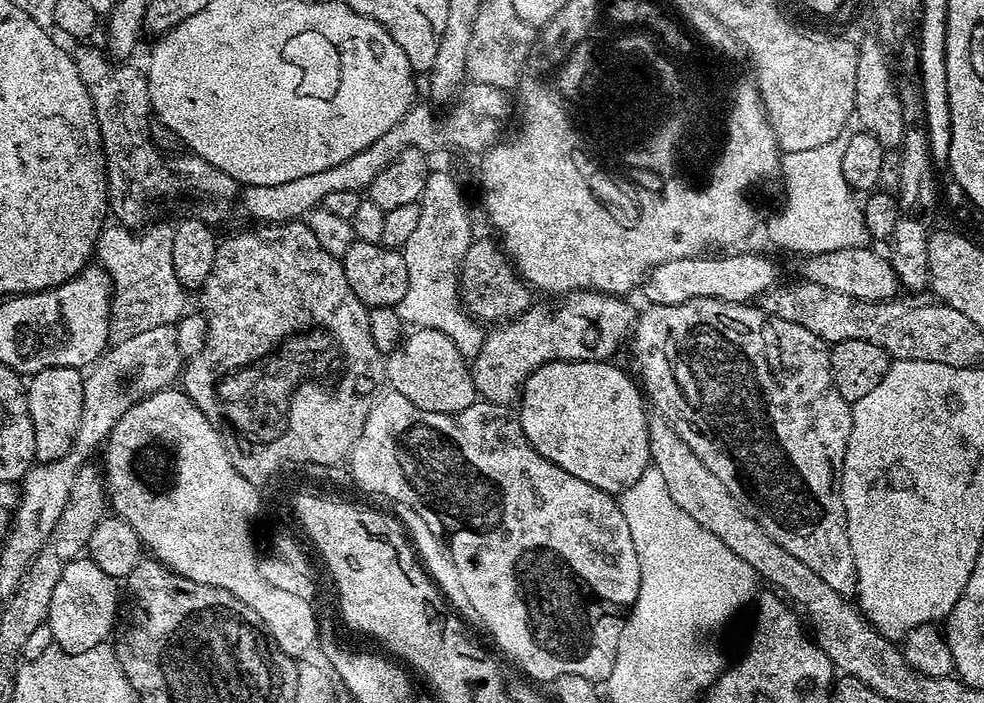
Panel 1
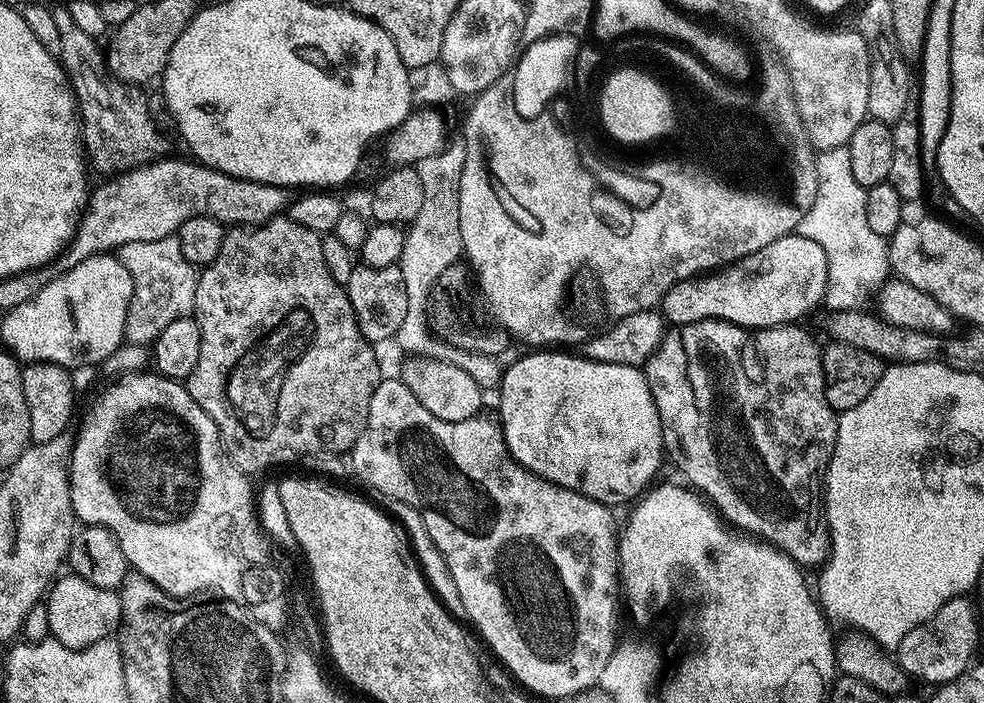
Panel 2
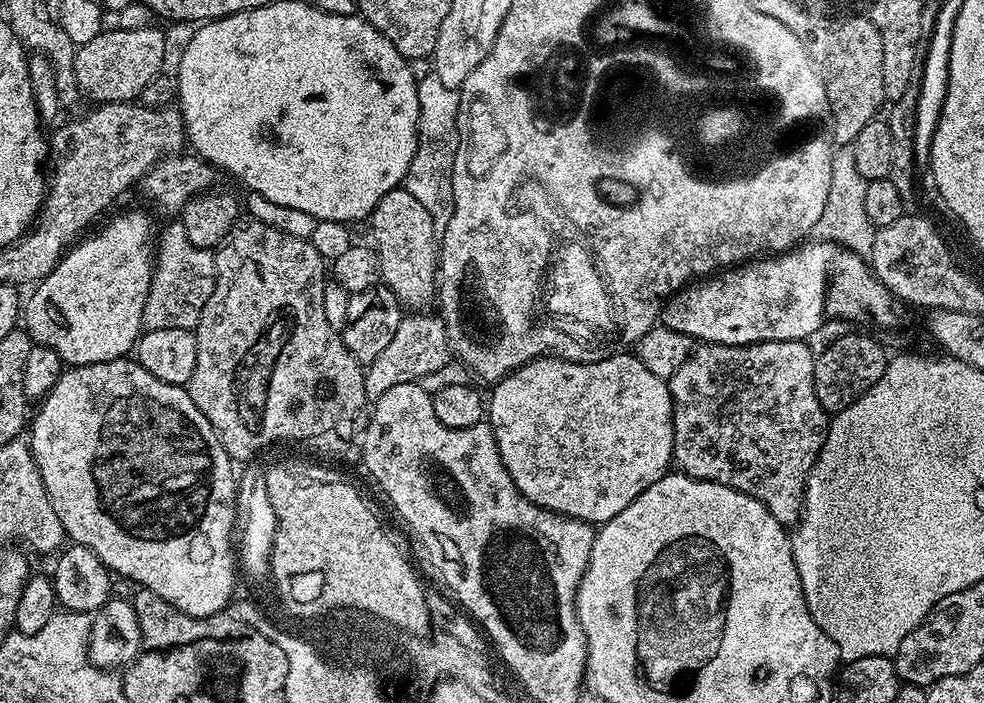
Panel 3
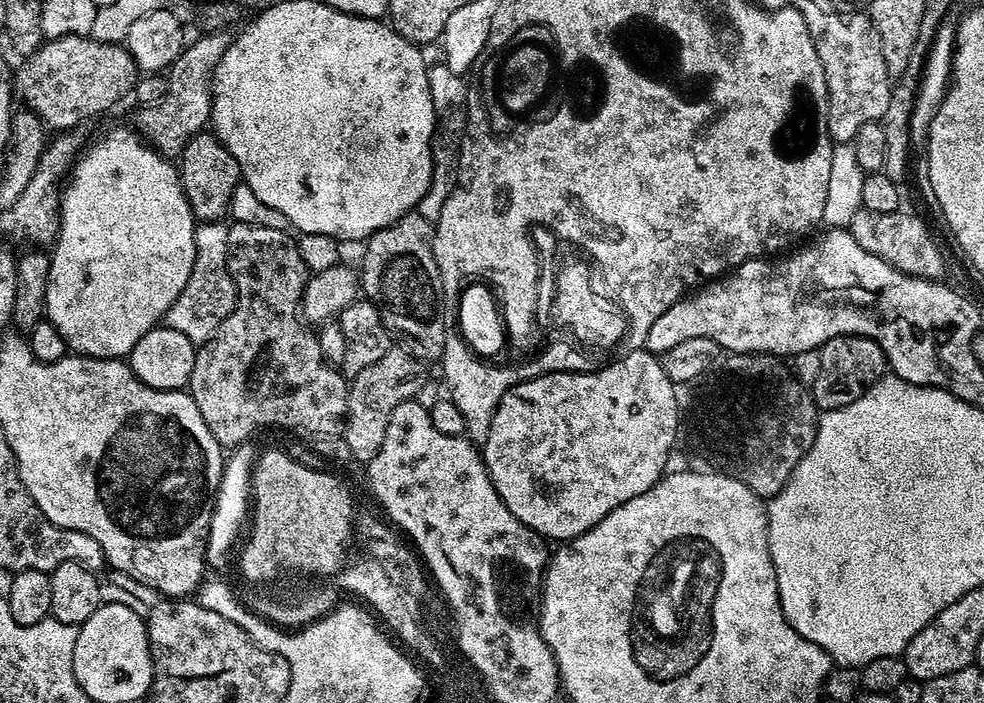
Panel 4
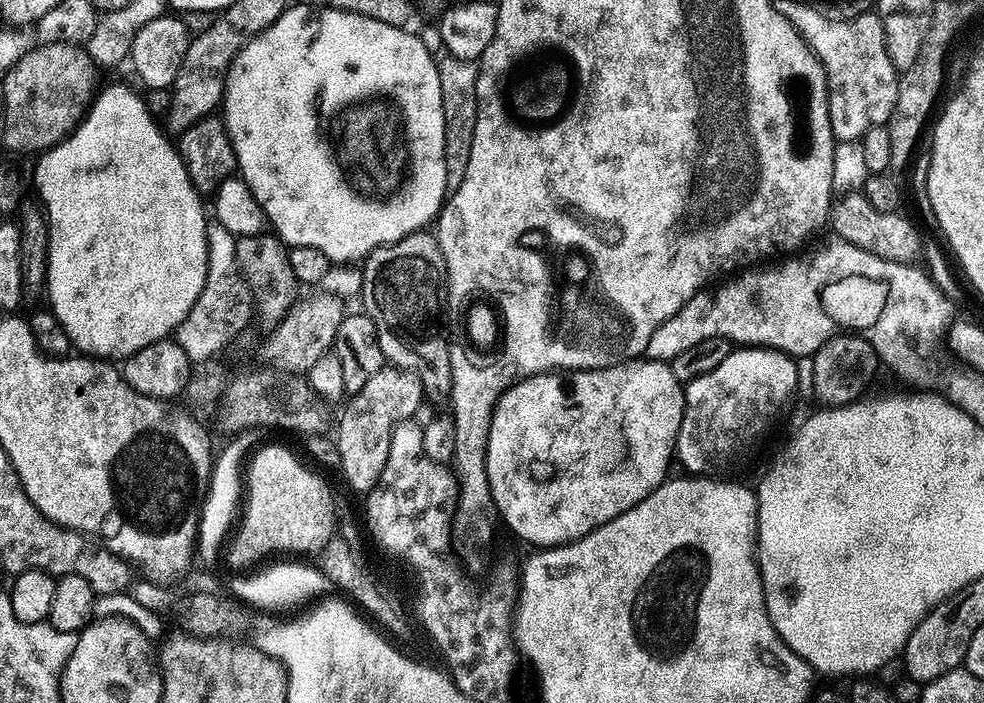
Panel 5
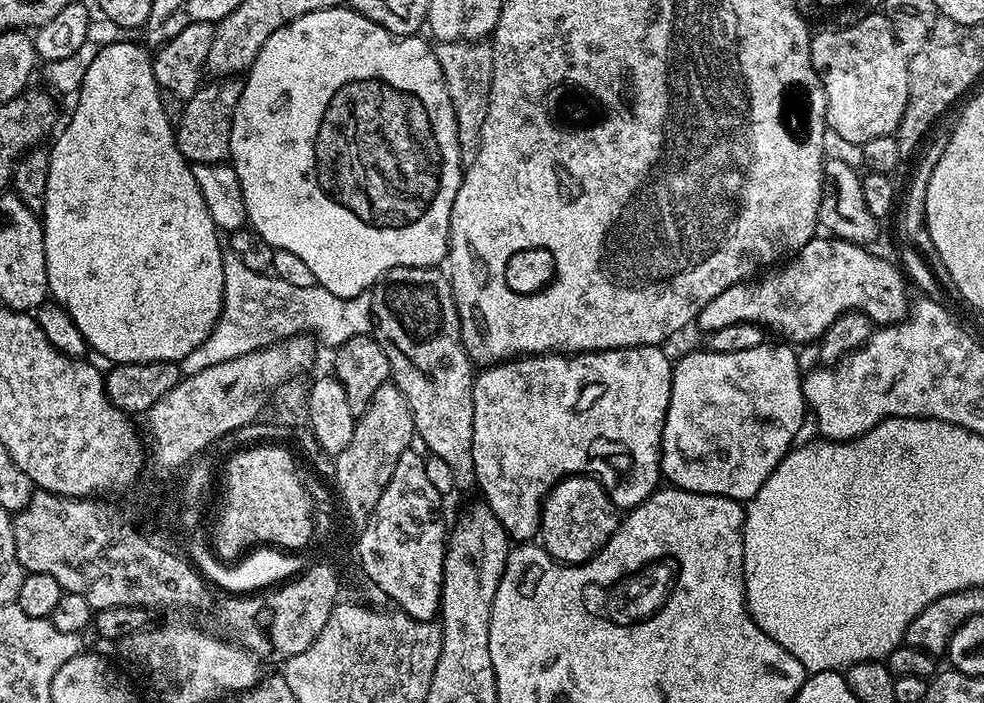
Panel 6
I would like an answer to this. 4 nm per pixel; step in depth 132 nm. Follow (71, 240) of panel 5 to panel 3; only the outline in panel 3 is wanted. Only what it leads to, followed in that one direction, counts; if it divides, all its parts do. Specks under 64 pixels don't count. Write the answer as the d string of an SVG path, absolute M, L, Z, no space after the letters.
M124 212L114 217L101 232L87 236L69 247L59 266L31 289L32 297L29 300L27 297L22 308L22 327L31 336L33 344L54 350L68 366L119 360L135 349L144 328L142 310L152 281L154 256L149 245L153 243L154 232L152 236L152 220L146 213Z

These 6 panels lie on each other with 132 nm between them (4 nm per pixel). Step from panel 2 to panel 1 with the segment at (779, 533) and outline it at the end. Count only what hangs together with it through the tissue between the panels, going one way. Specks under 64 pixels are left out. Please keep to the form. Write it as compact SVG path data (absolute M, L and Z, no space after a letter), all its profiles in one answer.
M694 298L678 306L648 304L645 309L645 312L641 311L636 317L634 341L636 340L636 364L640 367L639 379L651 407L684 437L686 446L690 446L690 450L694 450L694 454L702 458L702 463L722 481L722 486L726 486L726 490L734 494L734 498L744 508L744 513L754 518L754 522L758 522L758 526L762 526L762 530L766 530L766 534L770 534L770 538L774 538L774 542L778 542L782 550L794 554L798 562L810 566L810 570L814 570L814 574L818 574L818 578L822 578L822 582L826 582L830 590L842 597L851 597L856 590L856 567L854 554L850 550L846 510L840 493L840 475L846 458L846 446L850 442L852 405L846 402L846 398L842 398L842 394L838 394L834 386L829 343L803 326L778 317L770 318L760 306L752 302L735 304L718 298Z

